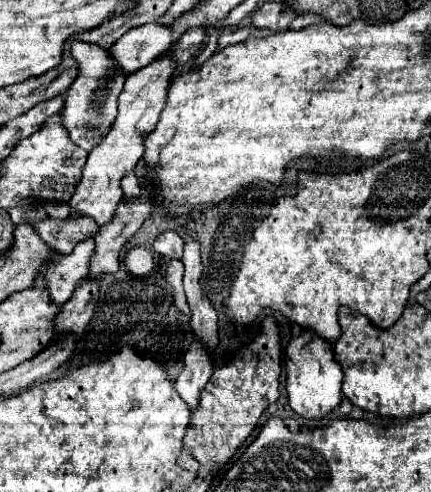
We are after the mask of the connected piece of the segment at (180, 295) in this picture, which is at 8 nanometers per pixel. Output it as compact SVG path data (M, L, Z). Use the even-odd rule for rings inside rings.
M170 260L166 270L166 282L172 286L172 296L176 306L184 312L184 315L191 318L191 310L183 288L184 264L180 260Z

